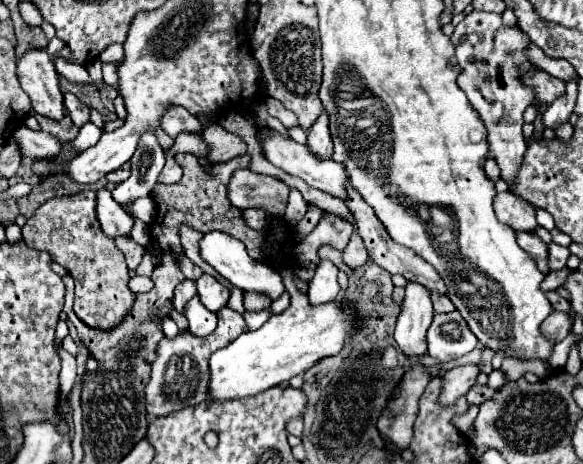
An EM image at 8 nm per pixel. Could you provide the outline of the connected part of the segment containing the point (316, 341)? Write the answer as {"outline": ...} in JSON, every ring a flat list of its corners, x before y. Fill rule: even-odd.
{"outline":[[279,267,284,285,292,302,288,310,282,314,272,314,262,328,254,332,240,334,228,346,216,350,210,356,210,386,208,396,210,400,226,402,236,398,254,396,264,392,272,386,288,382,292,376,302,374,320,358,338,354,344,346,346,334,352,332,352,312,334,306,332,302,310,306,308,296,300,294,294,288,292,269]]}

